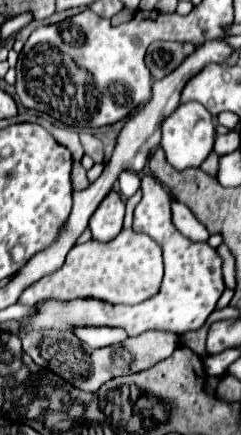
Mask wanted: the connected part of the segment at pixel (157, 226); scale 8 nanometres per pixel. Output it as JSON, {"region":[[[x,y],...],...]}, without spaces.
{"region":[[[142,178],[142,200],[134,210],[134,230],[148,234],[164,254],[164,280],[152,298],[144,300],[142,304],[124,306],[124,304],[110,304],[98,302],[96,298],[74,298],[72,302],[58,302],[48,298],[46,302],[38,302],[34,306],[34,314],[20,322],[18,332],[36,332],[36,330],[60,330],[60,332],[74,332],[76,328],[86,326],[118,326],[128,332],[128,336],[138,336],[148,330],[162,330],[174,332],[178,336],[198,330],[210,312],[216,308],[218,298],[224,292],[222,280],[222,260],[208,242],[190,242],[184,238],[170,220],[170,194],[166,188],[154,178]]]}

